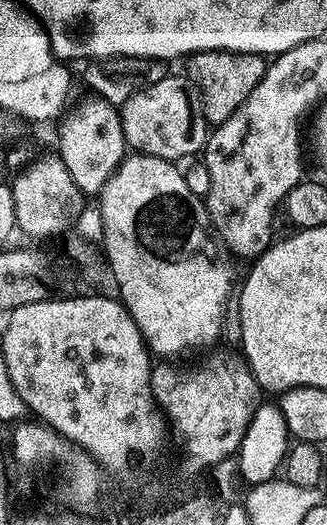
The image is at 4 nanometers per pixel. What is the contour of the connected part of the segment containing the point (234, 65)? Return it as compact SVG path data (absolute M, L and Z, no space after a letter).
M209 49L189 58L188 77L202 94L202 110L211 126L224 123L256 91L266 74L267 58L260 53L229 53L223 49Z

